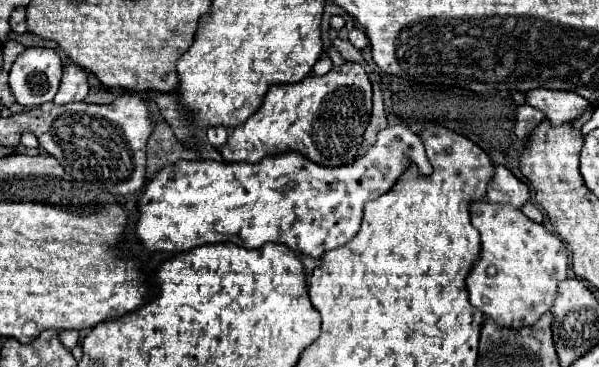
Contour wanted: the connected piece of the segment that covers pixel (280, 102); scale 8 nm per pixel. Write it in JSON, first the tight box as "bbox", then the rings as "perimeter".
{"bbox":[217,62,371,168],"perimeter":[[[345,62],[341,66],[335,66],[325,76],[309,74],[297,84],[269,88],[269,94],[265,96],[265,102],[261,104],[261,108],[247,122],[235,126],[229,132],[227,144],[217,150],[221,152],[225,162],[259,162],[267,156],[295,150],[321,166],[329,166],[329,168],[343,166],[355,160],[363,140],[365,126],[369,124],[369,114],[371,114],[371,82],[365,70],[361,68],[361,64]]]}

